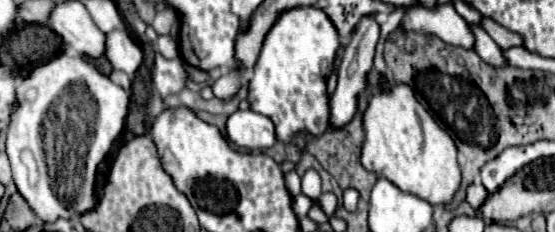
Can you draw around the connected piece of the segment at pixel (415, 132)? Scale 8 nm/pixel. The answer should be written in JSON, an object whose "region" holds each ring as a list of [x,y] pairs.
{"region":[[[379,78],[379,82],[369,86],[371,96],[363,112],[363,168],[391,180],[403,192],[415,194],[433,206],[449,204],[461,182],[457,148],[451,136],[419,104],[415,92],[407,84]]]}

